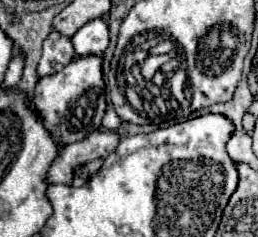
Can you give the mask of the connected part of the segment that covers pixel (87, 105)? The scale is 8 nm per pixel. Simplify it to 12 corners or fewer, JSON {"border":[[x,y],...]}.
{"border":[[95,54],[37,82],[33,106],[57,144],[99,130],[105,82]]}

